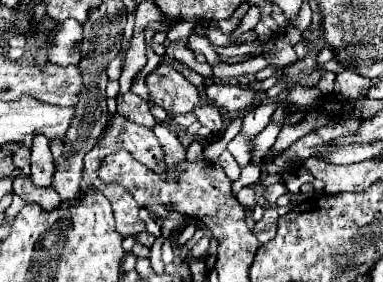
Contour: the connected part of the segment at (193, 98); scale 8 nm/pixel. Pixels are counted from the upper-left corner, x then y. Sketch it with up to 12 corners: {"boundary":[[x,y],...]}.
{"boundary":[[161,64],[147,76],[153,102],[167,112],[193,112],[199,104],[195,84]]}

